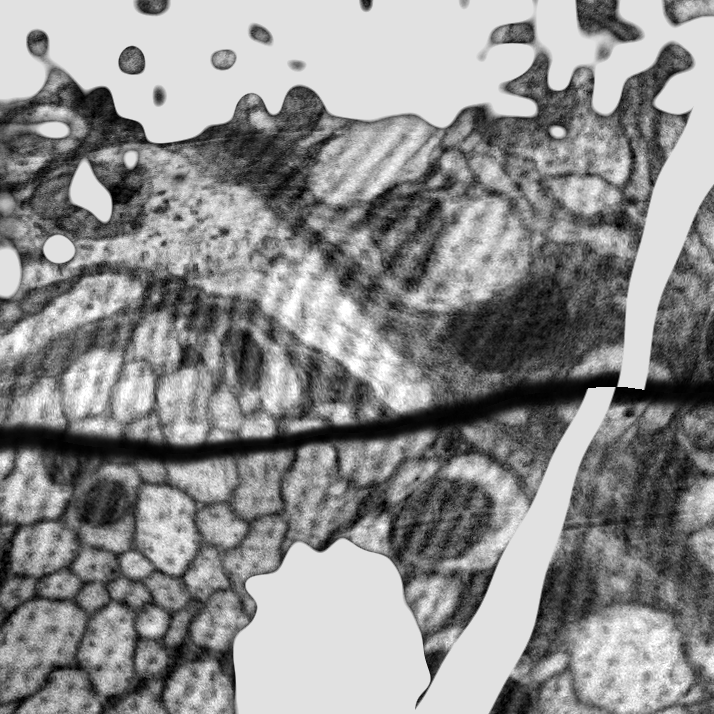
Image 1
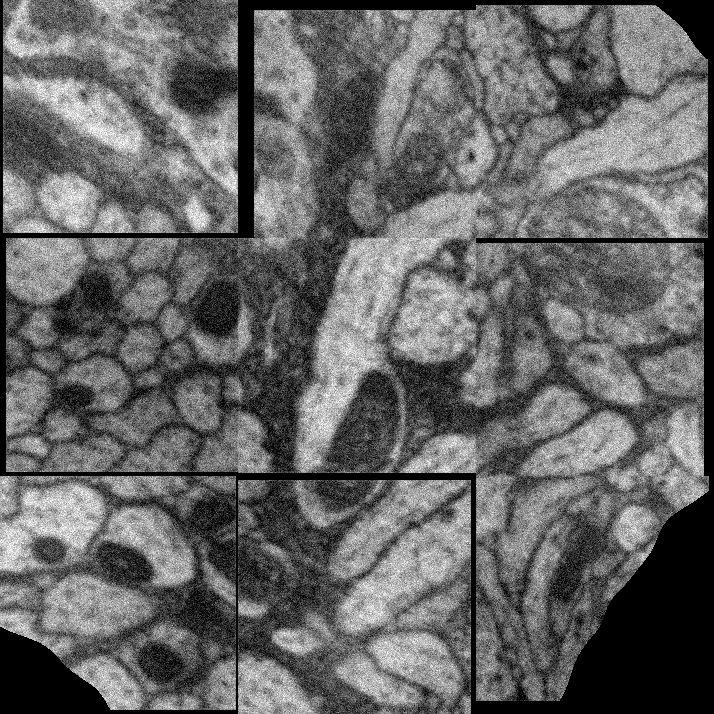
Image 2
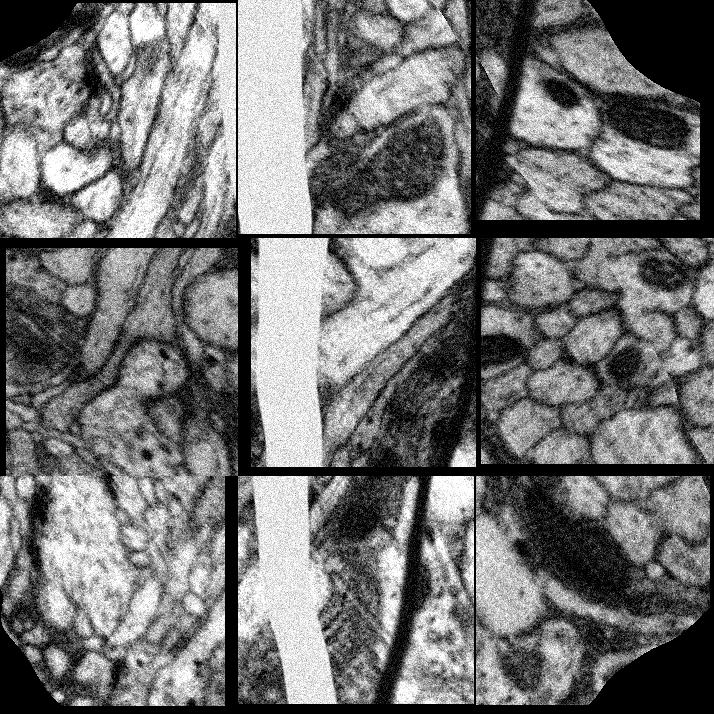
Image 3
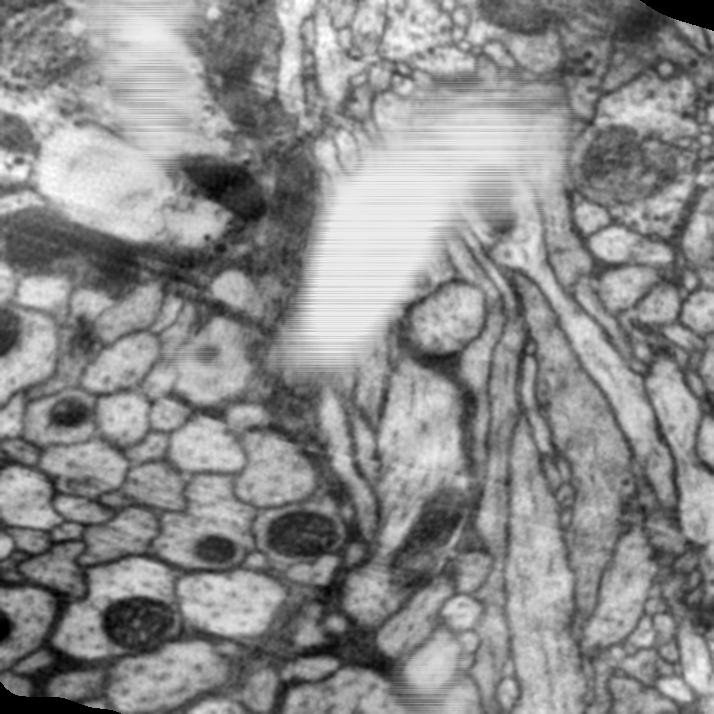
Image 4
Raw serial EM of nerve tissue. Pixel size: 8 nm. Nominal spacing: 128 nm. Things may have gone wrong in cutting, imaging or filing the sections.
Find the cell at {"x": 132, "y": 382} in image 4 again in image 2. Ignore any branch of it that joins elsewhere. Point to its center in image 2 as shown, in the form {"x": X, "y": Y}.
{"x": 146, "y": 298}

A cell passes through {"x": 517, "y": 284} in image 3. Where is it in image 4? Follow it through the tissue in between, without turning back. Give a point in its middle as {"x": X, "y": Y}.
{"x": 204, "y": 447}

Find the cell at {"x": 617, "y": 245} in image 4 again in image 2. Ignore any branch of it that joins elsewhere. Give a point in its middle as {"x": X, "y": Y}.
{"x": 601, "y": 369}

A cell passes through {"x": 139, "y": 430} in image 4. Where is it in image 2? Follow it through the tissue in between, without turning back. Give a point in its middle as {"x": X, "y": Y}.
{"x": 140, "y": 350}

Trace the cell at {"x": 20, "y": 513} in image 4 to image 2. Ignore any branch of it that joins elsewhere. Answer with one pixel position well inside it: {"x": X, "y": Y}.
{"x": 21, "y": 401}

